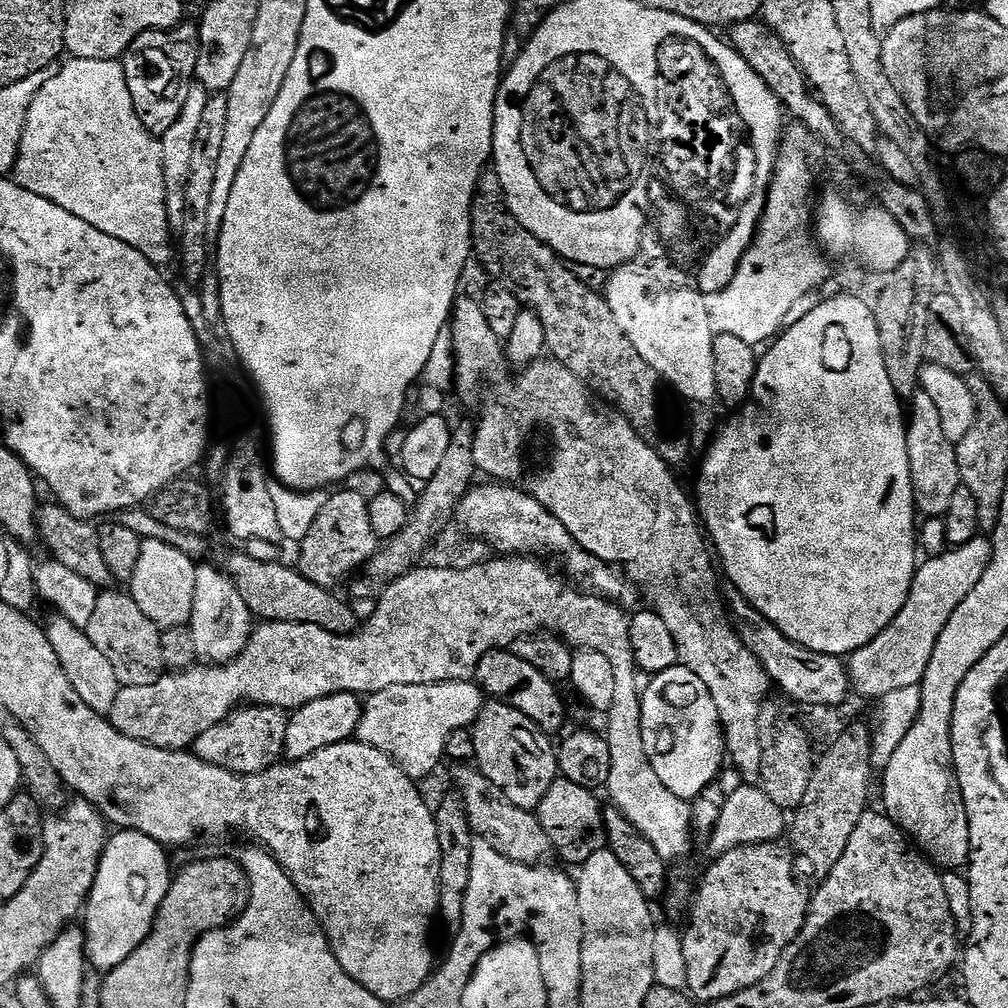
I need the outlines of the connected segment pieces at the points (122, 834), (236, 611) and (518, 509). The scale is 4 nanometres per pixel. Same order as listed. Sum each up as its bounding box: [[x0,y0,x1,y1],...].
[[82,830,174,974],[190,567,253,664],[455,482,641,610]]

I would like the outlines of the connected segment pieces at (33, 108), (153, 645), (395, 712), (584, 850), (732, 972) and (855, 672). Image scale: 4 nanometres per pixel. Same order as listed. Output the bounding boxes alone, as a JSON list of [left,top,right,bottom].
[[14,60,174,266],[86,591,166,687],[355,680,485,782],[538,778,606,866],[682,844,810,1001],[847,535,992,702]]

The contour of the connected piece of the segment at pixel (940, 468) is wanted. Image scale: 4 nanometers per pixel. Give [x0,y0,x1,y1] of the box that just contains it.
[906,390,962,518]

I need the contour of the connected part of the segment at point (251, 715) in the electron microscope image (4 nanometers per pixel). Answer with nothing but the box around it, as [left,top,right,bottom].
[190,704,288,776]

